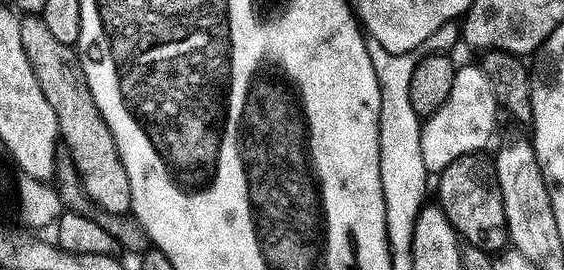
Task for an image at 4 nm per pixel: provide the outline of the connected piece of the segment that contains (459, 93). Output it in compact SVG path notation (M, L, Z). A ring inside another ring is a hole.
M459 66L456 85L452 85L452 97L448 97L446 104L422 125L422 148L427 172L444 172L448 165L460 161L460 157L485 152L485 147L494 139L498 115L500 116L500 106L496 93L493 92L493 85L482 72L481 66Z

